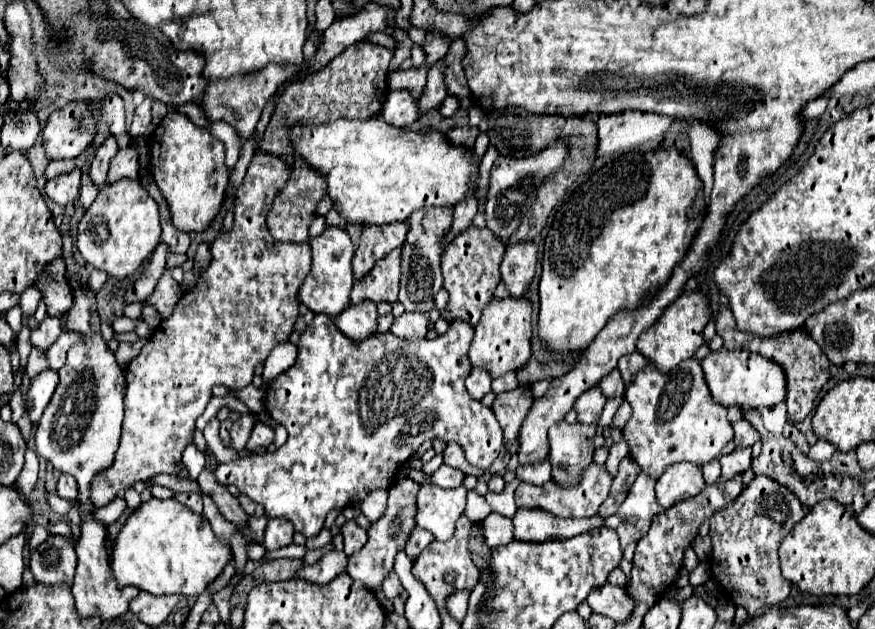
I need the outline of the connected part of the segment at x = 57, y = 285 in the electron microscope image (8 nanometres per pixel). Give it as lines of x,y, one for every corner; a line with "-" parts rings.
61,258
49,262
45,272
39,272
35,278
35,286
39,288
43,302
47,304
47,316
61,316
69,304
73,304
73,296
69,296
69,284
65,284
65,262

